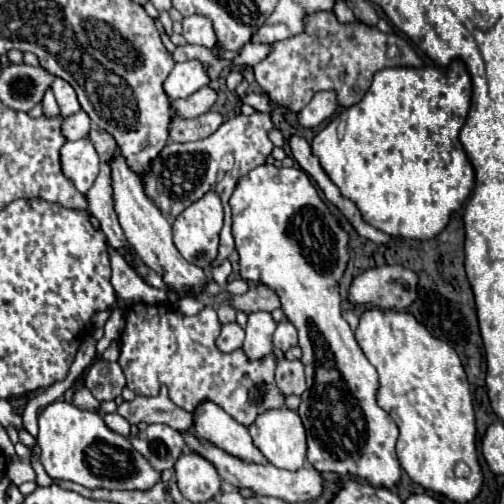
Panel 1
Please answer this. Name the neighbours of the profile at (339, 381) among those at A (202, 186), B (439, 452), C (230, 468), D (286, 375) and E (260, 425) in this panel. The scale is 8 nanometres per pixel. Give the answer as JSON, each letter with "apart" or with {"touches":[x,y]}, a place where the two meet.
{"A":{"touches":[231,206]},"B":{"touches":[376,400]},"C":{"touches":[314,468]},"D":{"touches":[304,376]},"E":{"touches":[305,434]}}

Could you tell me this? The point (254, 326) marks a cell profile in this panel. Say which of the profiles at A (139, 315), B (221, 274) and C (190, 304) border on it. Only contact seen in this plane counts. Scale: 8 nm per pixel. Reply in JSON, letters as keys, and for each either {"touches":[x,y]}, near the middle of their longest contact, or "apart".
{"A":{"touches":[252,358]},"B":"apart","C":"apart"}

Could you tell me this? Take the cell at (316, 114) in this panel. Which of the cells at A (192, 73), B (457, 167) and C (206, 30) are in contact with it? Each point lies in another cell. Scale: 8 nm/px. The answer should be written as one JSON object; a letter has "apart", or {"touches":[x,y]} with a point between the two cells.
{"A":"apart","B":{"touches":[328,118]},"C":"apart"}

